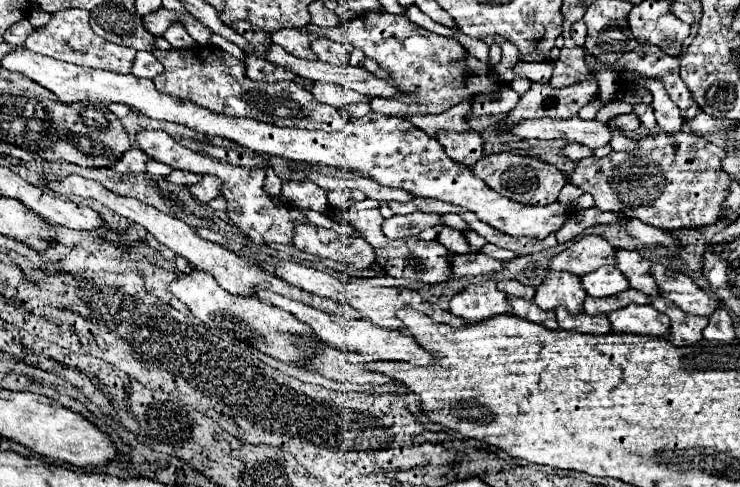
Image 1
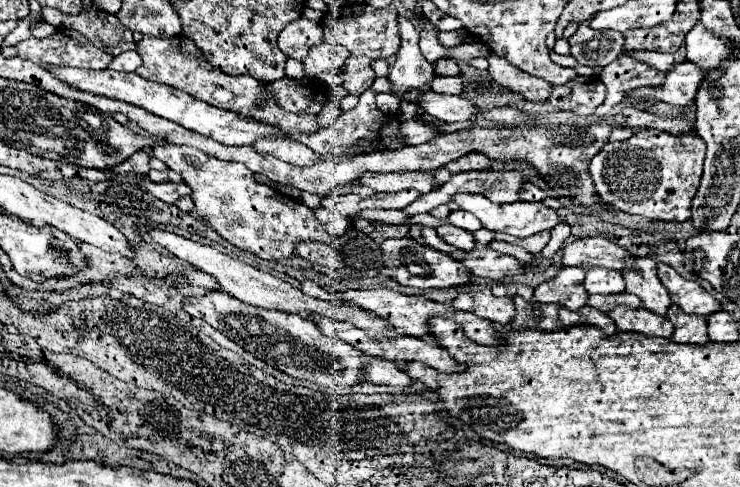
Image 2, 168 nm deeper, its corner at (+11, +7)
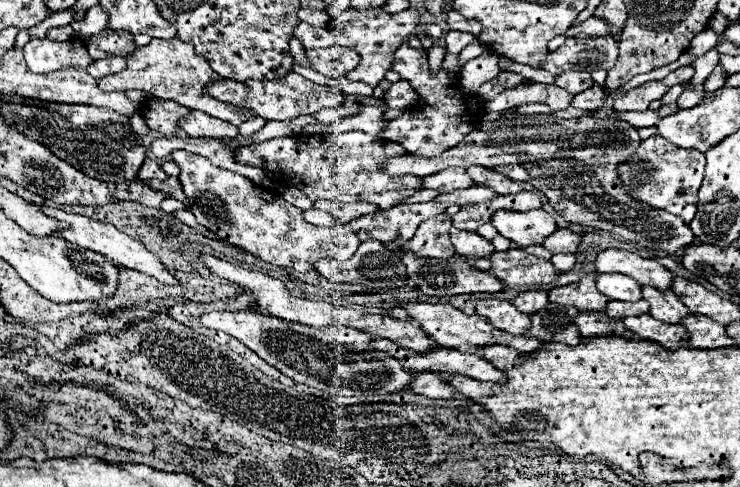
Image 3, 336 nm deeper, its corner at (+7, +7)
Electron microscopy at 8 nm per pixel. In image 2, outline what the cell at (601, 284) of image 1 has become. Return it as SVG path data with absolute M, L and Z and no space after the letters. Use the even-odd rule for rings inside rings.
M591 268L585 276L585 290L589 294L621 294L625 292L623 274L609 268Z

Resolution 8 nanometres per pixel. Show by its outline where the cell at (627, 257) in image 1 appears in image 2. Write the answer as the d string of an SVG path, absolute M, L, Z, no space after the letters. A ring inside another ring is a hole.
M635 258L637 268L623 274L627 292L641 298L643 308L665 316L671 306L671 296L657 278L657 262L653 258Z

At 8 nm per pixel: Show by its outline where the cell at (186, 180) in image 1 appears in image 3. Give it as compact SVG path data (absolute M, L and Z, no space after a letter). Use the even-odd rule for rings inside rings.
M167 178L167 180L151 180L149 182L153 188L157 188L157 190L163 190L167 196L171 196L171 198L177 198L177 200L181 200L181 202L187 202L187 196L183 194L183 190L181 190L181 182L177 180L177 178Z

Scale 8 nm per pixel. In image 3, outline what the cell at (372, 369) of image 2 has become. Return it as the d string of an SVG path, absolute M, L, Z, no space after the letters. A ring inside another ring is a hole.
M431 372L413 374L413 380L407 390L415 392L415 394L423 394L427 398L453 398L457 394L451 386L447 386L445 376L431 374Z

